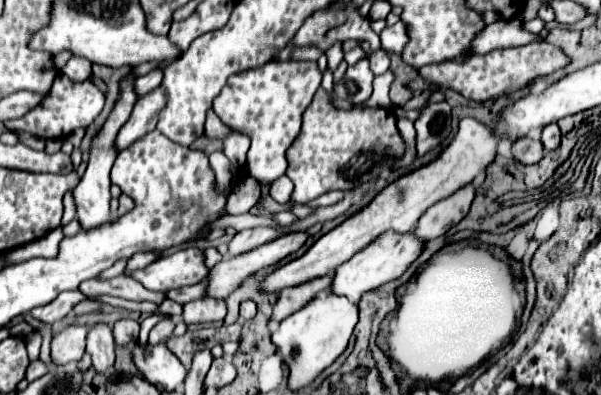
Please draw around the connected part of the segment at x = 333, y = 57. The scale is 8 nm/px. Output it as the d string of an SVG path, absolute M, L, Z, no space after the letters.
M334 43L328 51L326 51L326 57L328 57L328 67L334 71L338 67L338 63L344 59L344 51L342 51L342 43Z

